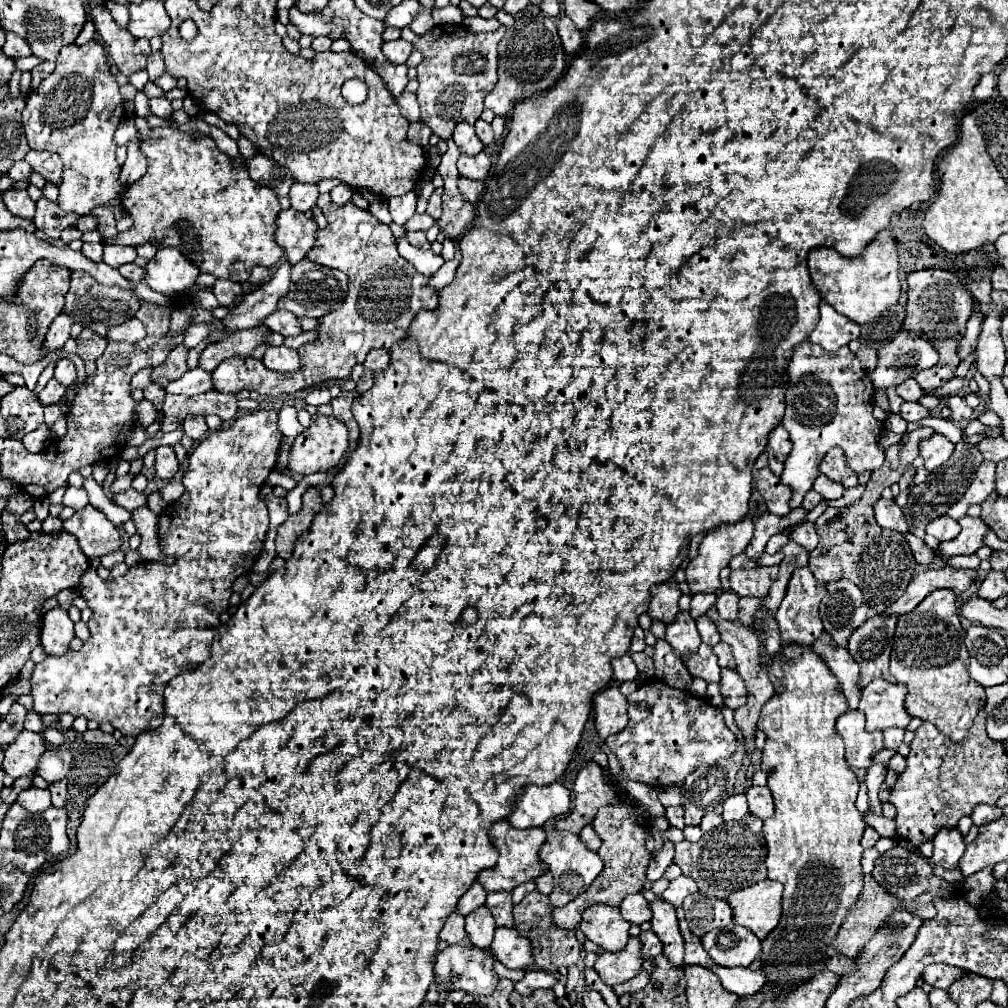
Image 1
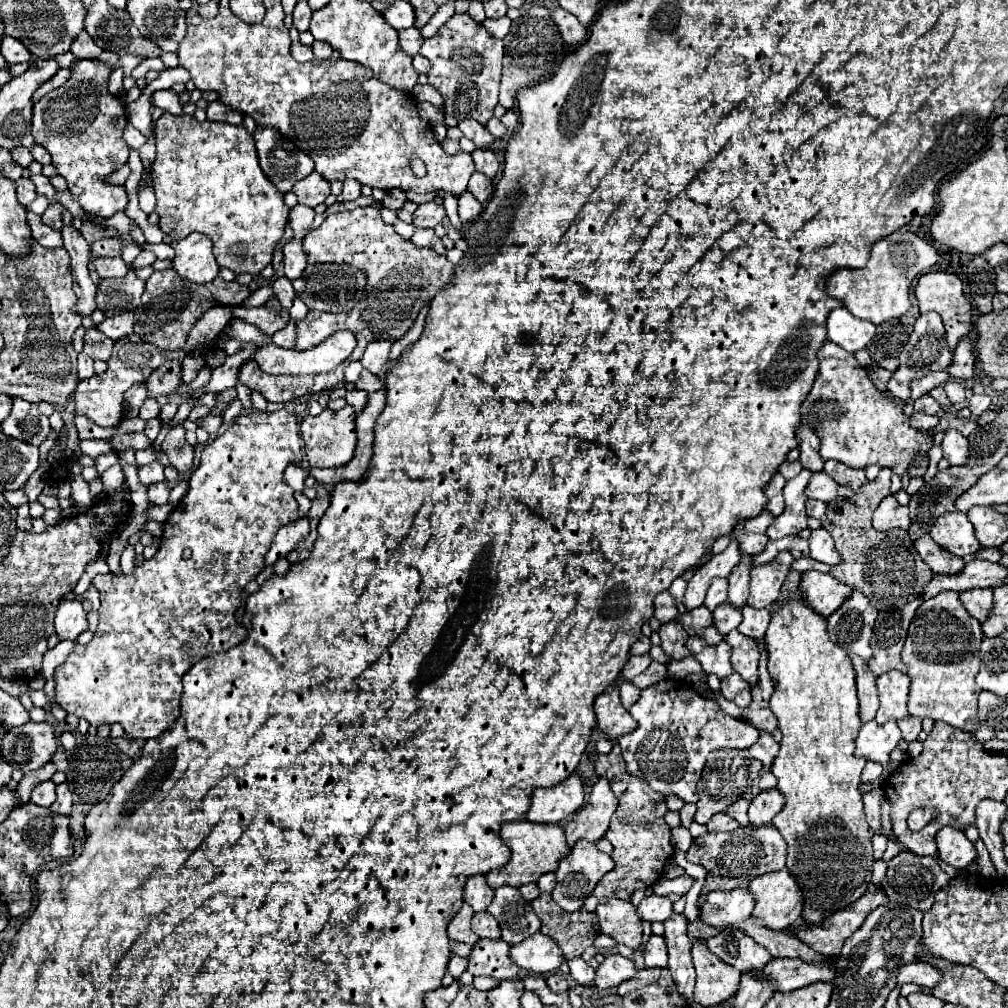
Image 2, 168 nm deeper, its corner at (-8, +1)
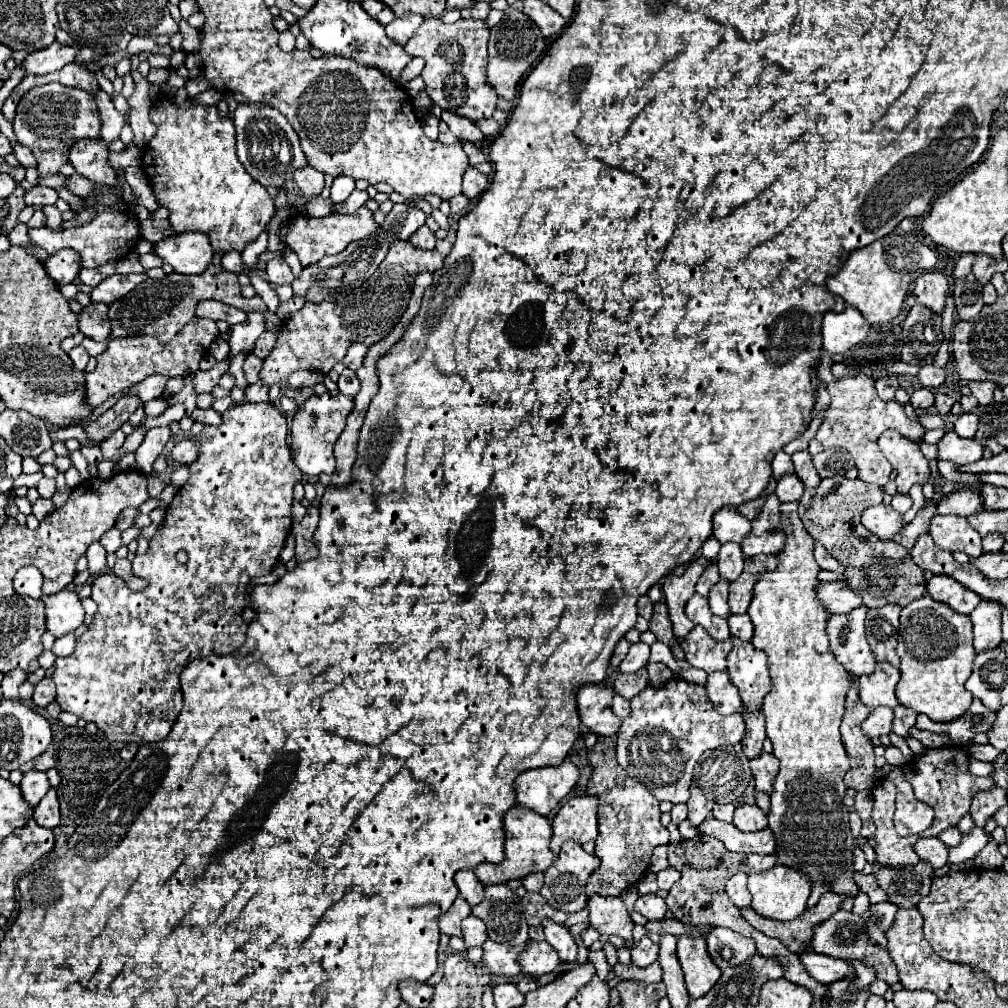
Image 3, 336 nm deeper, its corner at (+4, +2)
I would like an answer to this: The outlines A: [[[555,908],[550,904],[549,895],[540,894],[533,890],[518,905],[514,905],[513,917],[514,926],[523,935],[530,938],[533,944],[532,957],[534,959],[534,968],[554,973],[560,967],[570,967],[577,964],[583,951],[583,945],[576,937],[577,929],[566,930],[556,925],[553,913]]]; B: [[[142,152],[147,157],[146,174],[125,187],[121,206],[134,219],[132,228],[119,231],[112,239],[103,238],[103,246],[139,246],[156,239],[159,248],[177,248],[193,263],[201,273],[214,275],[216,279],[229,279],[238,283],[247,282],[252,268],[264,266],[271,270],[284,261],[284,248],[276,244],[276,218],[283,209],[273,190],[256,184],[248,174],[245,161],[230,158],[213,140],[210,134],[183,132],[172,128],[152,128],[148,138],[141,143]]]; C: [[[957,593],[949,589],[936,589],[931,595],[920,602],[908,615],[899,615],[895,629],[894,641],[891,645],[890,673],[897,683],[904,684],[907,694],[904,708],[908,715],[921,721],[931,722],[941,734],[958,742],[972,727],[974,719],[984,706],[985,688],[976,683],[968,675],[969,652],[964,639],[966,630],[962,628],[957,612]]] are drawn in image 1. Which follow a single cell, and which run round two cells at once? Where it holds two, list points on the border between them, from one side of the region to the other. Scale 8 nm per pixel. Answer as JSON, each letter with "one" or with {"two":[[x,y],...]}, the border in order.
{"A":"one","B":"one","C":"one"}

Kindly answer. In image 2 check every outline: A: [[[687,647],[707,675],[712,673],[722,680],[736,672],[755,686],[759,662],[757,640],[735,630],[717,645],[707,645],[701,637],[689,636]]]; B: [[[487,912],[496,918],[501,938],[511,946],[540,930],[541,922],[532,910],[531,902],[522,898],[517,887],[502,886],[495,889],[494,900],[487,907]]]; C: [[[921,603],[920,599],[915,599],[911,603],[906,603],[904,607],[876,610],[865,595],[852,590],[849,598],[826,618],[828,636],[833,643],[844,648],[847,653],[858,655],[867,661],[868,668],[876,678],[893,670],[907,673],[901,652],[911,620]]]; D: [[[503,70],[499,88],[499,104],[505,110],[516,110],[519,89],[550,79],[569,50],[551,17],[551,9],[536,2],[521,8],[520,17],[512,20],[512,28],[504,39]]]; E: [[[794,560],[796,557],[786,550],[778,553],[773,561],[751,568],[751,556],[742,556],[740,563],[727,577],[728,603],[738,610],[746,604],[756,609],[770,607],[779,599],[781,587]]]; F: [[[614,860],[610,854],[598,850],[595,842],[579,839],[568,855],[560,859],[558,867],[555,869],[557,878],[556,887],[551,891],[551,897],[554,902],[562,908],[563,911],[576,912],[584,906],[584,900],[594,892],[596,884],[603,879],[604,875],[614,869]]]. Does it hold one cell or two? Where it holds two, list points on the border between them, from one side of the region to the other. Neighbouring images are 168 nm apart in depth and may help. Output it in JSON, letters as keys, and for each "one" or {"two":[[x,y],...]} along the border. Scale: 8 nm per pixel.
{"A":{"two":[[722,640],[730,647],[729,659],[733,671]]},"B":"one","C":{"two":[[879,610],[871,630],[870,649],[872,654],[867,662]]},"D":"one","E":{"two":[[751,568],[748,581],[747,603]]},"F":"one"}

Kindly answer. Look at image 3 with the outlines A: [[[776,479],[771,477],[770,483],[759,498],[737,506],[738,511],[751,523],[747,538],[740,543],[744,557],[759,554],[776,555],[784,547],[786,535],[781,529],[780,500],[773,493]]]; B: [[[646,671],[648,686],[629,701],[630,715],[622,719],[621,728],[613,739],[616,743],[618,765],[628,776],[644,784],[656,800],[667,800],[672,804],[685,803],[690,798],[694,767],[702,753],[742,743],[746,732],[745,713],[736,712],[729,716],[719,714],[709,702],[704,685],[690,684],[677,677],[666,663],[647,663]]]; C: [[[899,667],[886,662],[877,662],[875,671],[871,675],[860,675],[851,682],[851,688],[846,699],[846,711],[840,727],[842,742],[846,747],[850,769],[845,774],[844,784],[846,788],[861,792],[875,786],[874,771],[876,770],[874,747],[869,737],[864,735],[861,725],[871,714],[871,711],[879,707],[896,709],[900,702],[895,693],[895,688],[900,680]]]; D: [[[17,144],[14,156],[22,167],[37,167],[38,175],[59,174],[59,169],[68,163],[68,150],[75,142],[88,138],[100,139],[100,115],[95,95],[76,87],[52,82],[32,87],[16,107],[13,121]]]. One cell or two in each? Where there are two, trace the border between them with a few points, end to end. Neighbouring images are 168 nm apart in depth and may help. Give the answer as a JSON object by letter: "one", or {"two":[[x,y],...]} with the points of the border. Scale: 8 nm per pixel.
{"A":{"two":[[773,493],[765,499],[760,507],[760,511],[750,520]]},"B":{"two":[[676,676],[657,688],[653,685],[648,685]]},"C":{"two":[[855,679],[859,699],[871,710]]},"D":{"two":[[18,143],[22,143],[30,150],[37,166]]}}

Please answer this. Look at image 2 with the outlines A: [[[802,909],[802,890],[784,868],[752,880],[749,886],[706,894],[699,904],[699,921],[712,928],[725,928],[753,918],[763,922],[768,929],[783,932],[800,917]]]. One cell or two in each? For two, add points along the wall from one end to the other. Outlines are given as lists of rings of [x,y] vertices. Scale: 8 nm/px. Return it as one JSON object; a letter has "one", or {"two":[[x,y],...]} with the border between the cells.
{"A":{"two":[[748,886],[747,888],[754,900],[754,906],[750,913],[751,917]]}}

